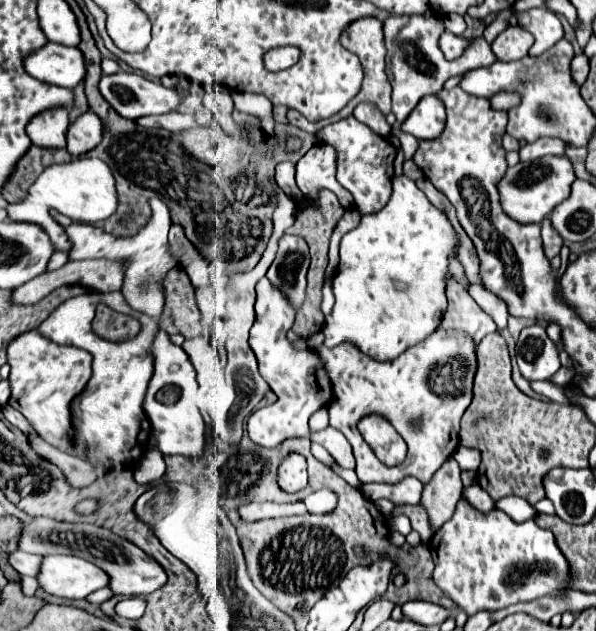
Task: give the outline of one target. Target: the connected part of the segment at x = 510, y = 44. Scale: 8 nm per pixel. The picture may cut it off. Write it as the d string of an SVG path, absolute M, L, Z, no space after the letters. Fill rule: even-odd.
M508 25L494 41L492 41L492 53L496 55L498 61L516 61L522 59L528 49L532 47L532 35L528 35L528 31L524 31L522 27L512 27Z

